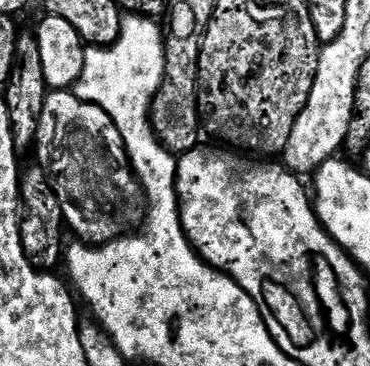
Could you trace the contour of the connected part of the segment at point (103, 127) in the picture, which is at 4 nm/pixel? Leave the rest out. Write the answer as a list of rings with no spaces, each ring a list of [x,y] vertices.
[[[72,89],[50,90],[43,100],[39,132],[35,143],[36,161],[47,172],[59,196],[66,227],[86,244],[101,246],[136,231],[145,221],[141,183],[133,172],[119,128],[99,108],[79,100]]]

